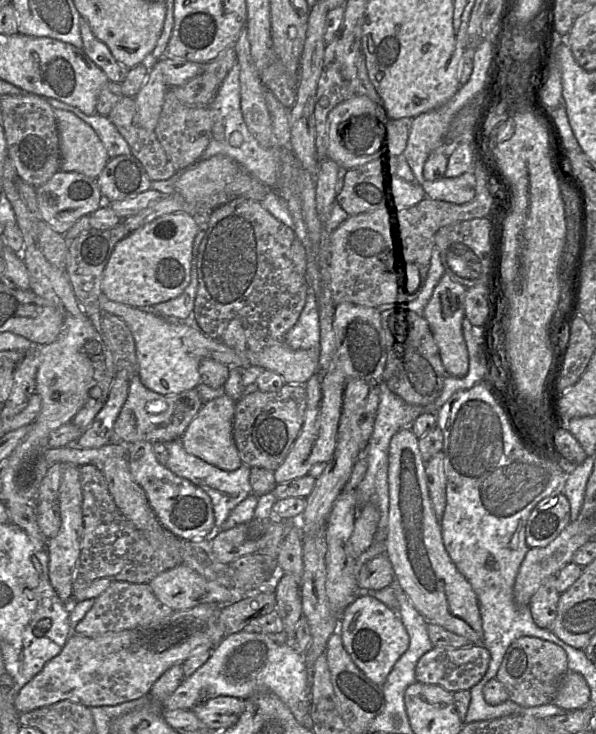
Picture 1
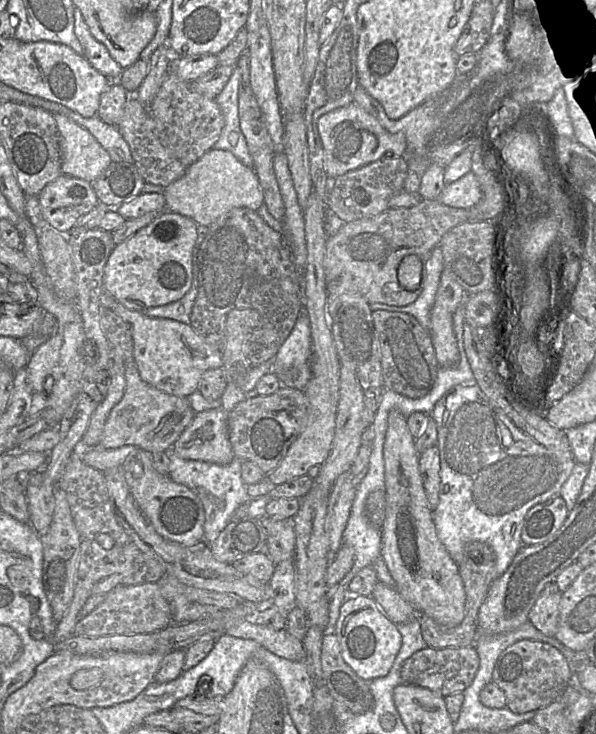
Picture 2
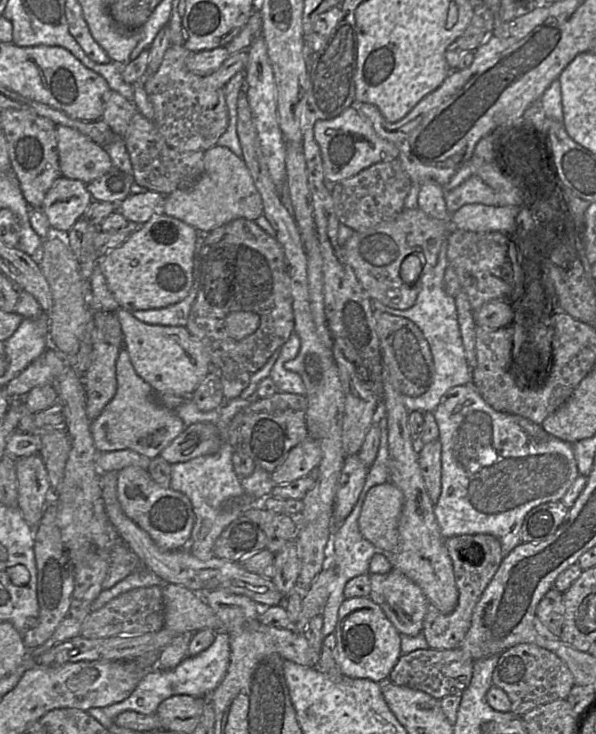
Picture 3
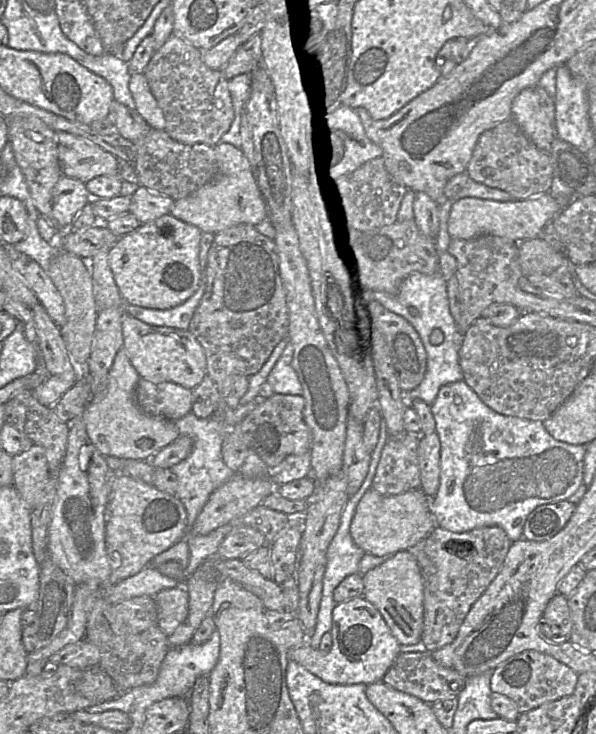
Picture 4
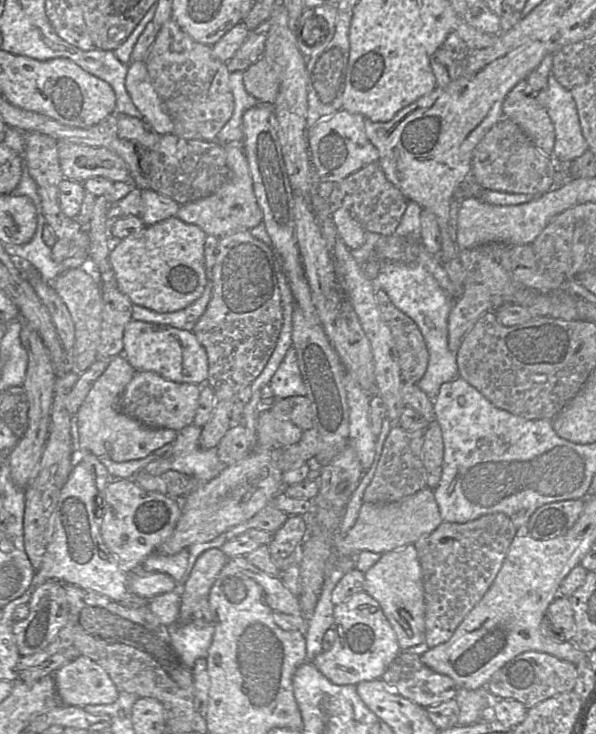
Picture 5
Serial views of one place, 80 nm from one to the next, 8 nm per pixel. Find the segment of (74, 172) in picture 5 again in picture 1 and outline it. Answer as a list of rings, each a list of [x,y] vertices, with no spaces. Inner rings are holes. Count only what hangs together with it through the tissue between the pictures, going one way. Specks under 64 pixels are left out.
[[[54,109],[60,137],[59,171],[97,178],[110,159],[93,128],[72,112]]]

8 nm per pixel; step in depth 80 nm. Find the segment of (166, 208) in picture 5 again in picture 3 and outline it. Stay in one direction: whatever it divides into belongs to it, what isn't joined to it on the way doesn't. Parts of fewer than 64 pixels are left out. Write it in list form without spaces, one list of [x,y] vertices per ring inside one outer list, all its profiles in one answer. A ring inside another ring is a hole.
[[[147,191],[142,194],[130,194],[119,203],[118,211],[129,221],[141,226],[154,215],[164,212],[166,196],[157,192]]]

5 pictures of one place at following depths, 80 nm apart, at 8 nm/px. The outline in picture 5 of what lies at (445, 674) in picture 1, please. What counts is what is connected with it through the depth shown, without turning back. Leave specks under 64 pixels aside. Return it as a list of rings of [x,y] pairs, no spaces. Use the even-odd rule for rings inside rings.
[[[400,652],[387,670],[381,676],[391,689],[401,696],[423,707],[439,704],[455,699],[460,687],[447,675],[437,673],[422,663],[420,656],[407,652]]]

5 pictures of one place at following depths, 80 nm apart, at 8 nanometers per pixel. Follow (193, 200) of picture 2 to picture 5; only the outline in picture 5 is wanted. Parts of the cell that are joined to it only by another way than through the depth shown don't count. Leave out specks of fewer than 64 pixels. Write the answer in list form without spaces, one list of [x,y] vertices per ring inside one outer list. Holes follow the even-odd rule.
[[[224,144],[231,179],[212,195],[180,205],[176,218],[187,224],[198,226],[206,235],[218,239],[240,231],[250,231],[263,221],[263,214],[257,204],[249,165],[241,144]]]

